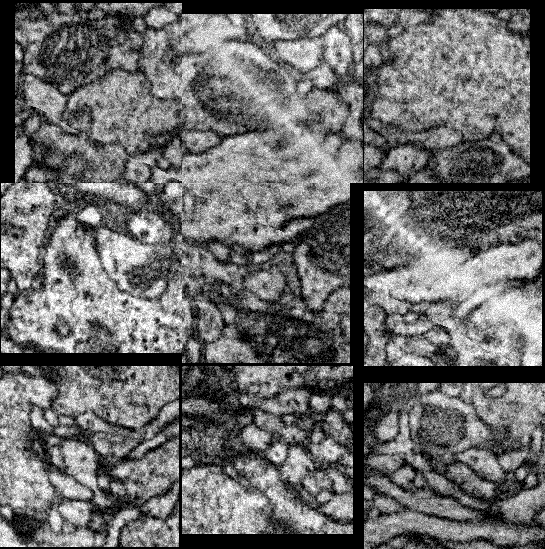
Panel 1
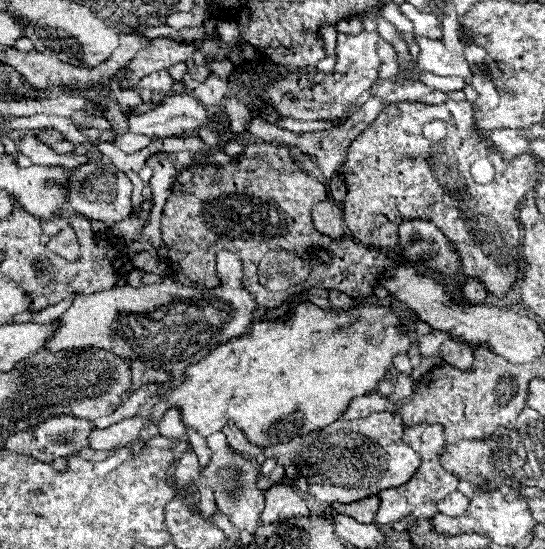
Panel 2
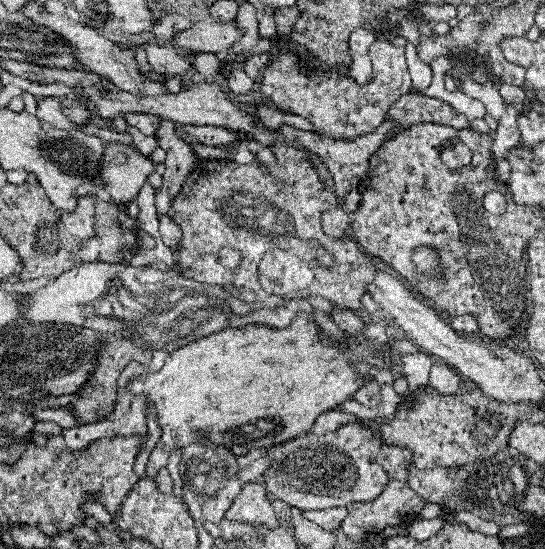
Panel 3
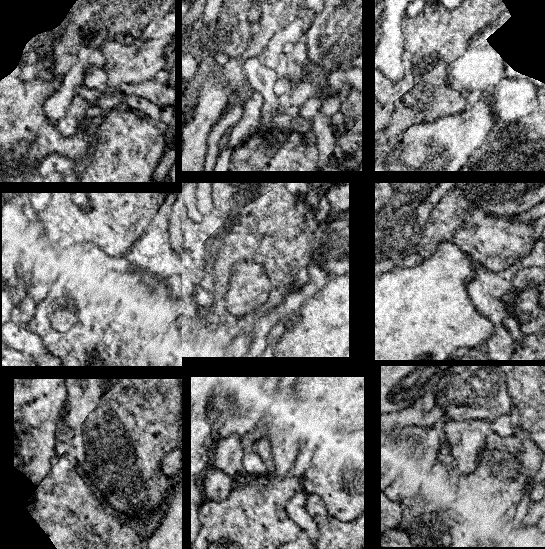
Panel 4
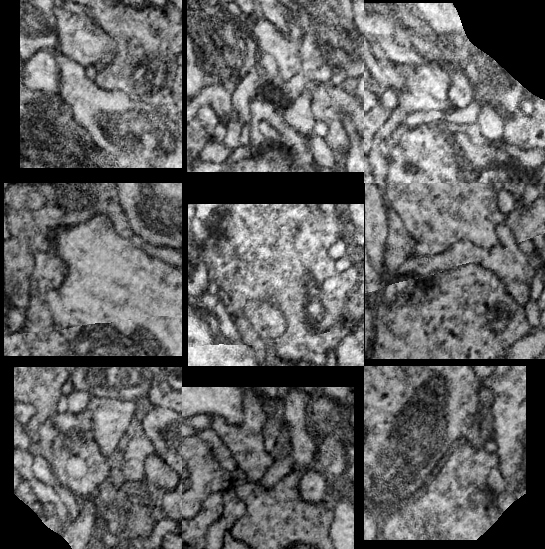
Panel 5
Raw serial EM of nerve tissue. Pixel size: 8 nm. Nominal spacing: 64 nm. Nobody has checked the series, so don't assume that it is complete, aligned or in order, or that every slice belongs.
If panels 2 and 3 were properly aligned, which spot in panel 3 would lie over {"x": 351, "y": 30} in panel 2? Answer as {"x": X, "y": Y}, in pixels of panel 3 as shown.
{"x": 385, "y": 44}

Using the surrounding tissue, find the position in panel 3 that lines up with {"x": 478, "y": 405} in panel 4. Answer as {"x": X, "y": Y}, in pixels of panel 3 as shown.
{"x": 221, "y": 495}

